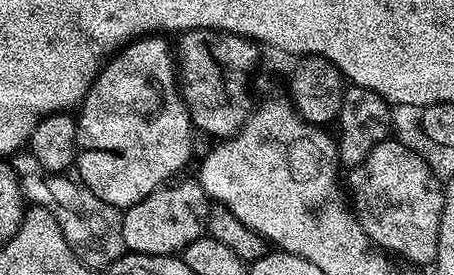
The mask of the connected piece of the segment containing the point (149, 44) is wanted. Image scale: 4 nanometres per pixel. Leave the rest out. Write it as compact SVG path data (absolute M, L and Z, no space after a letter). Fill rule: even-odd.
M142 36L116 51L98 70L96 78L93 80L92 88L86 92L85 101L80 103L79 111L75 121L77 123L77 144L80 149L77 151L75 159L75 169L81 174L81 181L86 188L97 197L101 197L107 204L118 208L128 208L139 200L143 200L152 190L160 190L162 186L170 181L172 174L177 174L189 162L189 157L193 154L193 134L195 127L189 120L189 109L185 106L185 99L181 97L179 89L179 74L175 69L175 50L165 36Z

